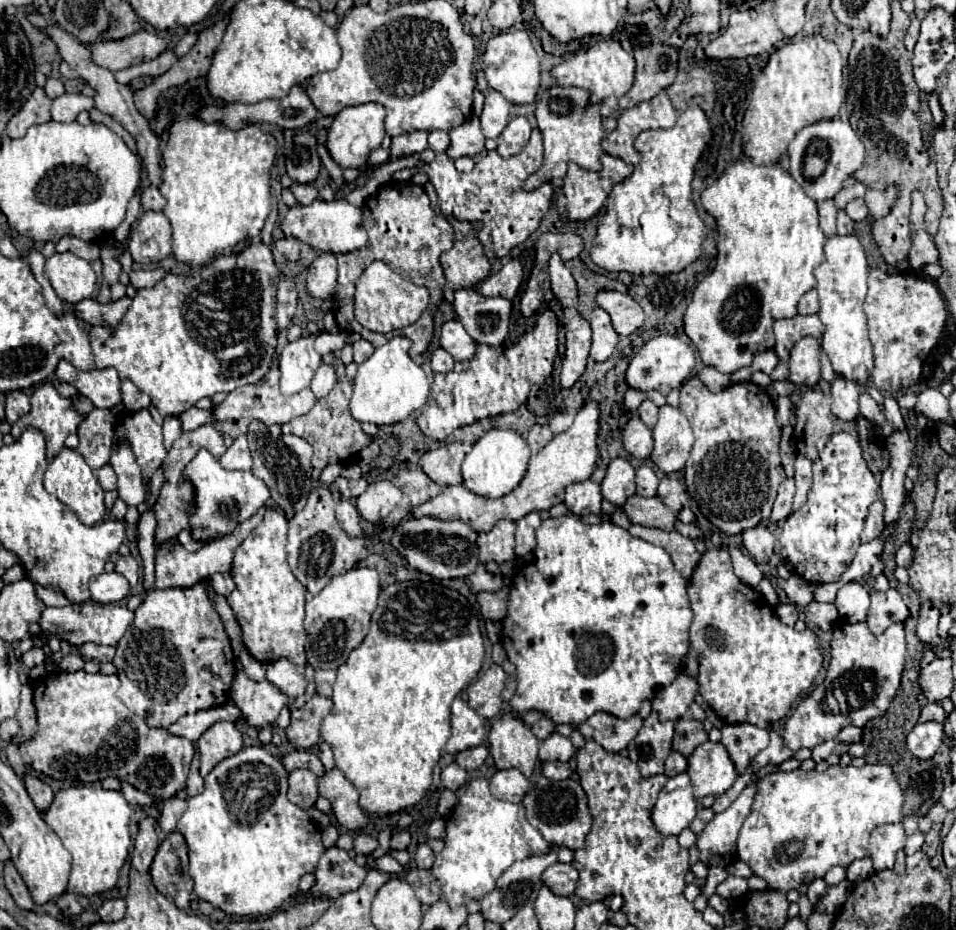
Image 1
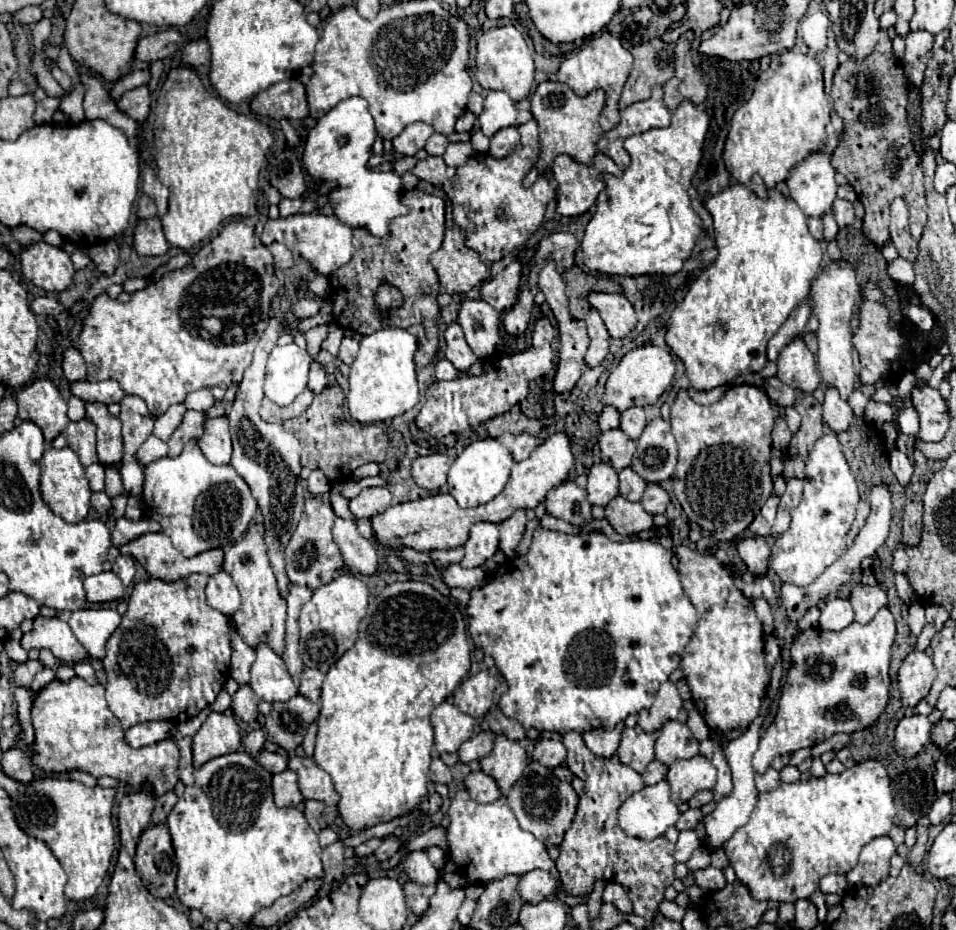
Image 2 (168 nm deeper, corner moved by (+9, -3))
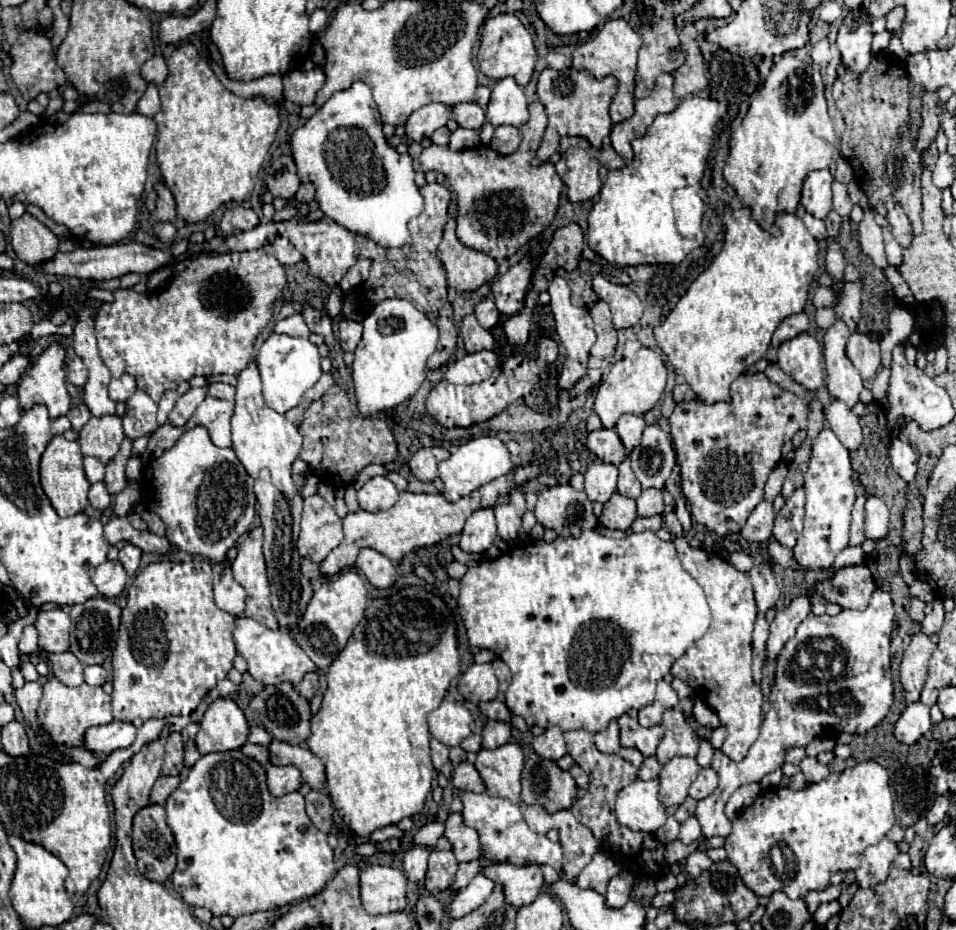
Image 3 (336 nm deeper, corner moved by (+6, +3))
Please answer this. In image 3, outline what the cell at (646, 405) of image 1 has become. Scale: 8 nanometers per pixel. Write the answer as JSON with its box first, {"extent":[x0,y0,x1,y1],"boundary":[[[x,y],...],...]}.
{"extent":[615,414,645,450],"boundary":[[[623,414],[615,424],[615,430],[627,450],[633,450],[641,442],[645,420],[641,414]]]}

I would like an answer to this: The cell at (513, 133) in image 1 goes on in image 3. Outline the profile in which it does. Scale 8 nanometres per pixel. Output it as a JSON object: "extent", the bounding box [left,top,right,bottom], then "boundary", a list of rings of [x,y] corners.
{"extent":[491,126,521,154],"boundary":[[[497,126],[491,138],[491,148],[499,154],[511,154],[521,144],[521,132],[515,126]]]}

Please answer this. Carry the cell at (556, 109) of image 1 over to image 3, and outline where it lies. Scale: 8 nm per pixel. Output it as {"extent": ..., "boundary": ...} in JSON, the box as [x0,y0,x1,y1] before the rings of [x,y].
{"extent":[537,68,617,162],"boundary":[[[545,68],[539,76],[537,82],[537,98],[543,102],[549,118],[549,126],[545,130],[543,142],[537,150],[537,160],[547,162],[551,154],[557,152],[559,138],[563,136],[581,136],[591,146],[601,148],[603,138],[609,136],[611,132],[611,118],[609,118],[609,104],[611,98],[617,92],[617,80],[613,76],[607,76],[603,80],[595,80],[589,72],[579,72],[579,70],[551,70]]]}

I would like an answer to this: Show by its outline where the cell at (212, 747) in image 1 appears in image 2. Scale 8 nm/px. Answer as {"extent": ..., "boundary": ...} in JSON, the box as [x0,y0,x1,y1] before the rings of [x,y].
{"extent":[194,712,240,768],"boundary":[[[212,712],[194,734],[194,768],[208,760],[240,750],[240,728],[234,716]]]}

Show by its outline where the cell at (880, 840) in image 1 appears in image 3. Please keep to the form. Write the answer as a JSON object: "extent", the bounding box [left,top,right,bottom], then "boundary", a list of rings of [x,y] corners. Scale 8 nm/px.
{"extent":[855,838,899,888],"boundary":[[[883,838],[879,844],[869,846],[863,854],[859,868],[855,870],[855,882],[861,888],[869,888],[879,882],[885,882],[889,874],[889,866],[897,854],[899,854],[897,844],[891,842],[889,838]]]}

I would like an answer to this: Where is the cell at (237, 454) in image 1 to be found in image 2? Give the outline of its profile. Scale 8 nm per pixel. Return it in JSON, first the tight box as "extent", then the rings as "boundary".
{"extent":[198,418,232,464],"boundary":[[[204,418],[204,434],[198,438],[198,446],[212,464],[228,464],[232,456],[232,442],[228,432],[228,418]]]}

